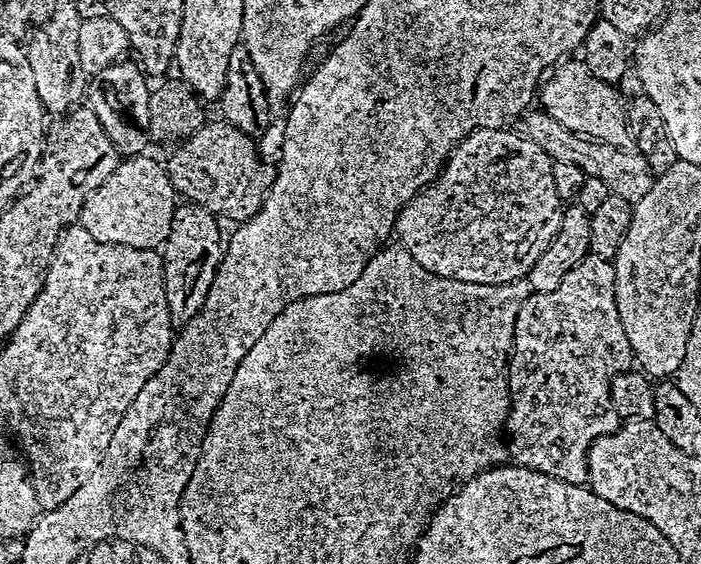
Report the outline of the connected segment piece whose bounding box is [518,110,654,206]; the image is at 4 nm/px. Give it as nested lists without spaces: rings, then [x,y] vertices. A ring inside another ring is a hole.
[[[534,110],[525,115],[519,121],[518,128],[525,140],[542,146],[542,150],[553,162],[576,166],[587,179],[600,180],[611,195],[622,198],[630,205],[635,206],[639,200],[646,198],[652,188],[654,173],[639,150],[632,151],[633,153],[624,152],[628,150],[612,144],[597,144],[595,141],[585,140],[584,137],[566,130],[566,126],[558,126],[558,122],[554,122],[554,118],[550,118],[543,110]]]

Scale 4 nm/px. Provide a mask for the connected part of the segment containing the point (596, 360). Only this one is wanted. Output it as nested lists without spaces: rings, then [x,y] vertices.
[[[589,258],[583,260],[566,278],[562,278],[562,286],[550,294],[532,294],[525,299],[518,310],[518,318],[514,322],[514,338],[512,350],[508,357],[508,420],[504,424],[506,433],[506,447],[511,463],[529,468],[535,472],[546,474],[563,484],[583,485],[588,478],[588,451],[590,446],[600,436],[609,436],[611,432],[620,427],[622,421],[619,414],[612,408],[612,379],[621,372],[627,372],[633,367],[634,357],[632,347],[626,338],[626,330],[622,326],[622,318],[618,314],[618,302],[616,301],[616,287],[614,286],[614,274],[616,273],[613,261],[597,260]]]

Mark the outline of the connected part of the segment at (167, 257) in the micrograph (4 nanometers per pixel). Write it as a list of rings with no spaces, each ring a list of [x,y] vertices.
[[[177,207],[170,234],[162,245],[166,306],[172,315],[173,325],[185,326],[192,323],[206,302],[214,274],[220,269],[220,261],[226,251],[222,240],[220,244],[220,224],[216,215],[205,208]]]

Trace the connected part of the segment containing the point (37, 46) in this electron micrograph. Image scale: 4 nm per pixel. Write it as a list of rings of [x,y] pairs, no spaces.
[[[57,7],[56,13],[51,16],[46,23],[39,25],[32,36],[32,41],[26,44],[26,55],[30,62],[30,71],[34,74],[34,87],[38,90],[38,98],[42,102],[45,113],[56,115],[56,118],[63,117],[65,114],[81,107],[85,99],[86,90],[84,87],[90,84],[90,77],[82,70],[82,61],[78,55],[78,34],[82,16],[79,16],[72,8]]]

